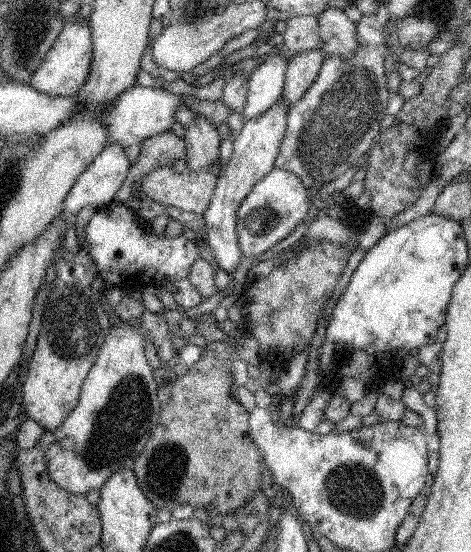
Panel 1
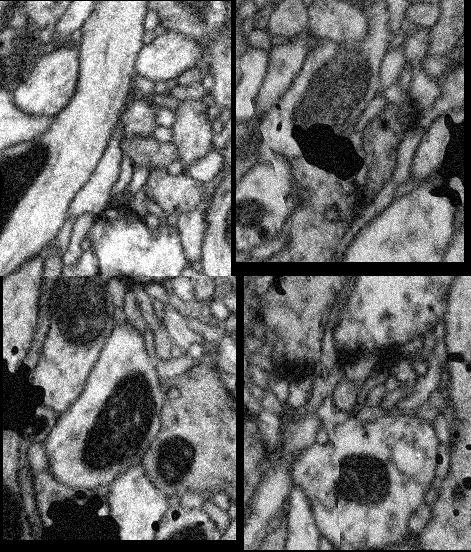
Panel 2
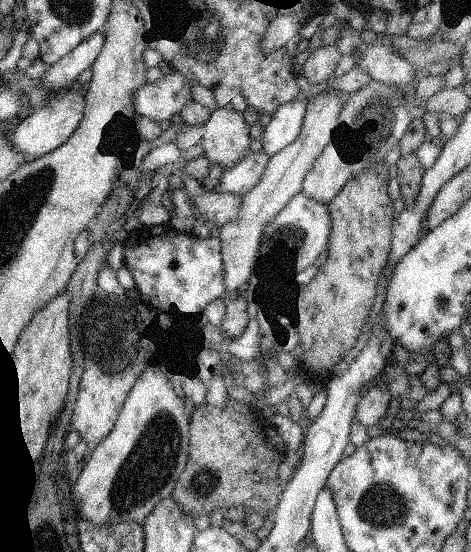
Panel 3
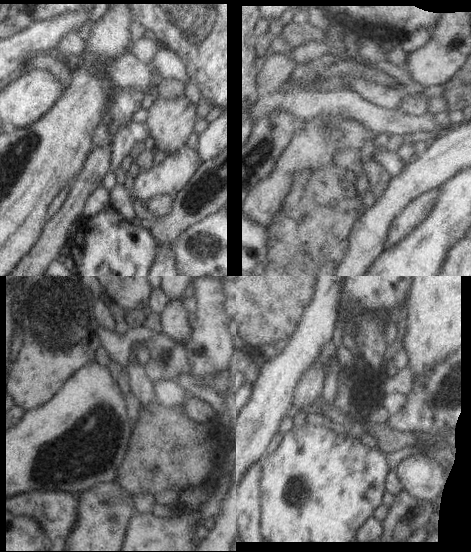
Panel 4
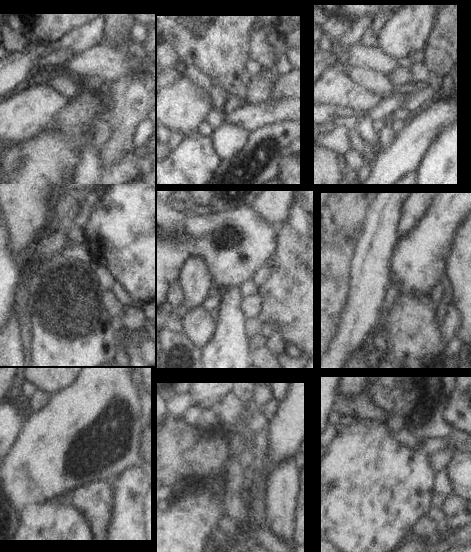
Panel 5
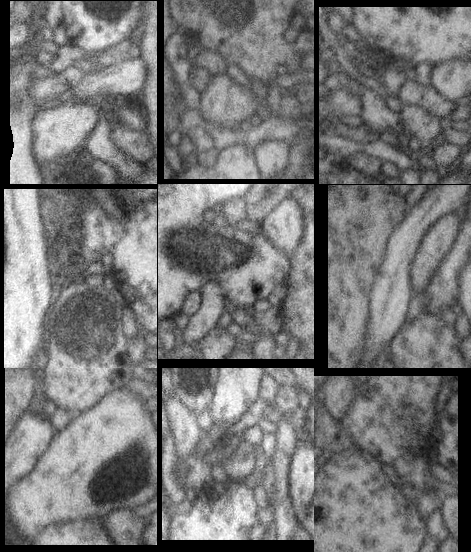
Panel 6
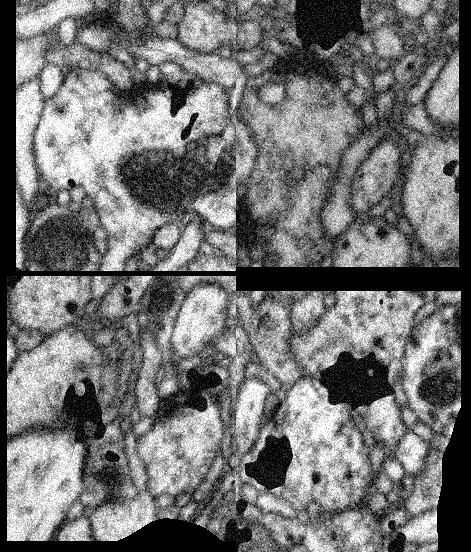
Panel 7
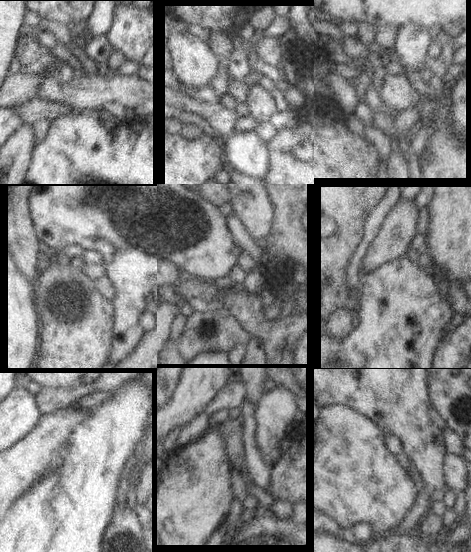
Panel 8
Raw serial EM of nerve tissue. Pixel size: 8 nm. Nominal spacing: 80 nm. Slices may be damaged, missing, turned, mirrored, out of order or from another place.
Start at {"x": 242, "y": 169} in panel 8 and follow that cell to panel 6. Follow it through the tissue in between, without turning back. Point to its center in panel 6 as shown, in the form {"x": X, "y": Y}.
{"x": 271, "y": 157}

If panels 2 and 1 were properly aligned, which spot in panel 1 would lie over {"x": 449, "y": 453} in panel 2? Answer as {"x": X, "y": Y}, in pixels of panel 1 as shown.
{"x": 441, "y": 461}

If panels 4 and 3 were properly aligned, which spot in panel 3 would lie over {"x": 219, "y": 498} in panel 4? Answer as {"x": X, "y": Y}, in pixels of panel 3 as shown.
{"x": 278, "y": 500}

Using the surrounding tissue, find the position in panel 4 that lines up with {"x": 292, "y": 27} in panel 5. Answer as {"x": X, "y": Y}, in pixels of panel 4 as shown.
{"x": 298, "y": 19}

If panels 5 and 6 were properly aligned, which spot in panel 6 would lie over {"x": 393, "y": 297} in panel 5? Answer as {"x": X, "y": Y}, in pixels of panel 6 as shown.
{"x": 411, "y": 330}

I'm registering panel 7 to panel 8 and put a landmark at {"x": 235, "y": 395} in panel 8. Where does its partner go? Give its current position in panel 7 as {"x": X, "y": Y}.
{"x": 229, "y": 343}

